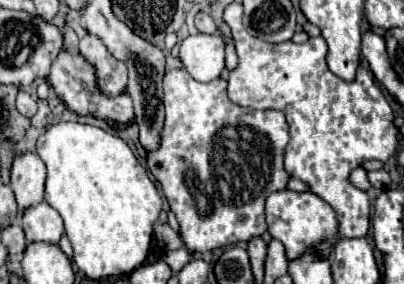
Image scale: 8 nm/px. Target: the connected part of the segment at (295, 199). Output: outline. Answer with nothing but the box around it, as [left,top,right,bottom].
[266,189,338,259]

